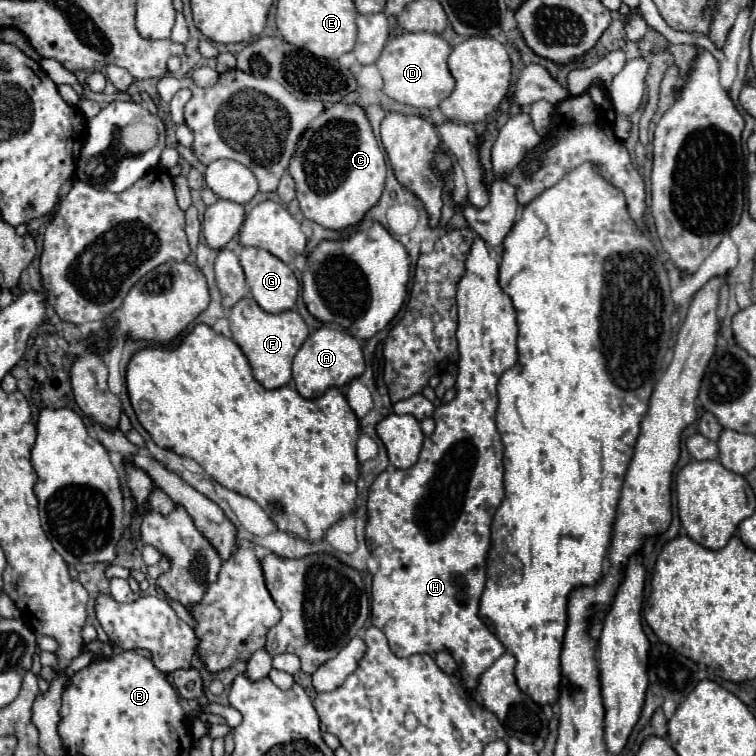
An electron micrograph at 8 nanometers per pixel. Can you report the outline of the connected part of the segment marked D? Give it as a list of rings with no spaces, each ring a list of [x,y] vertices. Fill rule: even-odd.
[[[404,32],[400,36],[390,38],[376,62],[384,78],[384,94],[408,106],[436,108],[452,94],[456,84],[446,64],[450,50],[450,44],[432,32]]]

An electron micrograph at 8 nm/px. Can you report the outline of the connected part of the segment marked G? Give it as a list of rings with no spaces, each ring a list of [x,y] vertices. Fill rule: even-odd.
[[[242,248],[240,264],[246,272],[246,282],[250,286],[252,298],[258,302],[262,310],[278,314],[278,312],[292,310],[296,306],[301,287],[294,272],[280,258],[272,256],[268,250],[262,250],[262,248]]]

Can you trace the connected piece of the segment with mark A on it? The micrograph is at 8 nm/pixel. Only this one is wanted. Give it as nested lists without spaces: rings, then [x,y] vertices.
[[[328,326],[314,330],[306,338],[306,342],[302,344],[302,348],[298,350],[298,354],[294,356],[294,362],[292,362],[296,390],[304,398],[322,396],[326,392],[326,388],[330,388],[330,386],[336,386],[336,388],[346,386],[350,380],[358,378],[362,372],[364,372],[364,356],[362,356],[362,348],[360,348],[358,340],[344,330],[336,330],[336,328],[328,328]]]

